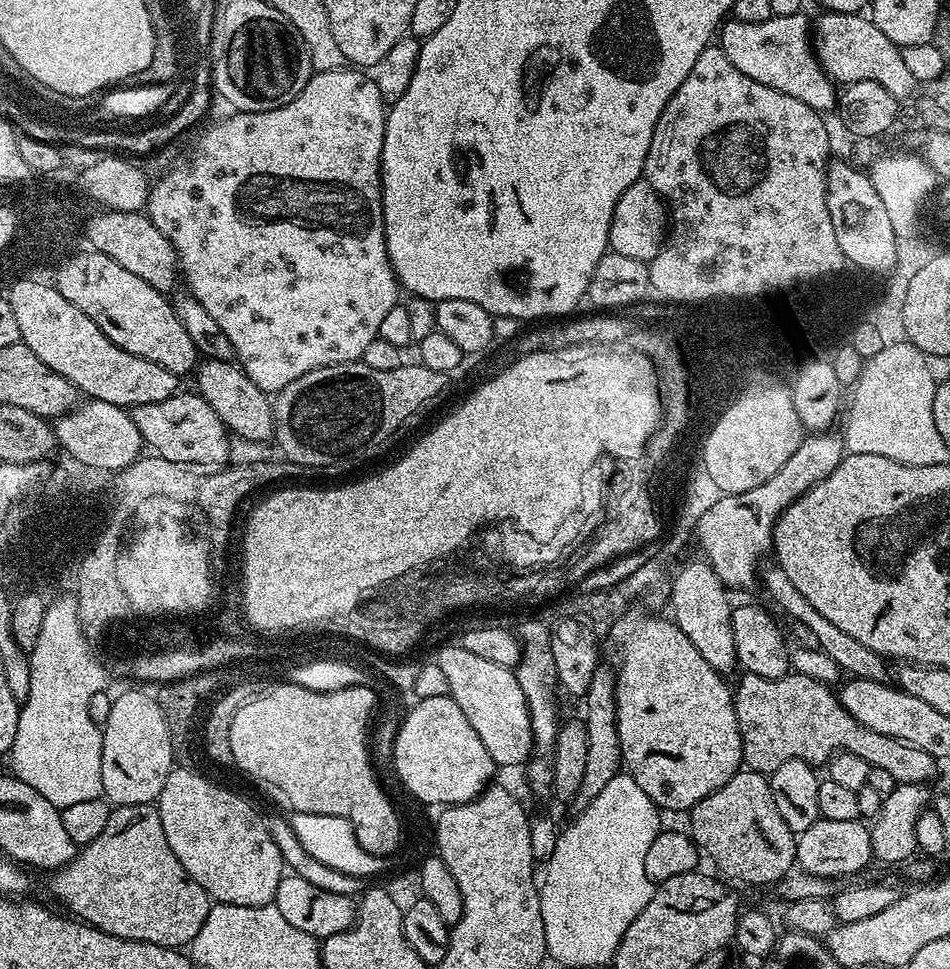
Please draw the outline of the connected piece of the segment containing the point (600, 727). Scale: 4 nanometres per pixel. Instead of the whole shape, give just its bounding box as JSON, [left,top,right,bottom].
[574,666,622,809]

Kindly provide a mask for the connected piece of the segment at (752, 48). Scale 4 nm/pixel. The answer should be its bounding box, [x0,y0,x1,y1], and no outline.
[718,11,838,114]

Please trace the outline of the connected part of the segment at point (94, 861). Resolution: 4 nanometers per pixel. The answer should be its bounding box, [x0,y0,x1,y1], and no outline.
[52,803,210,950]

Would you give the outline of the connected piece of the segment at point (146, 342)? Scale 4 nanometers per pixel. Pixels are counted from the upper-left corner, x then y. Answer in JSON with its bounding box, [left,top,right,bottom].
[54,250,197,378]

